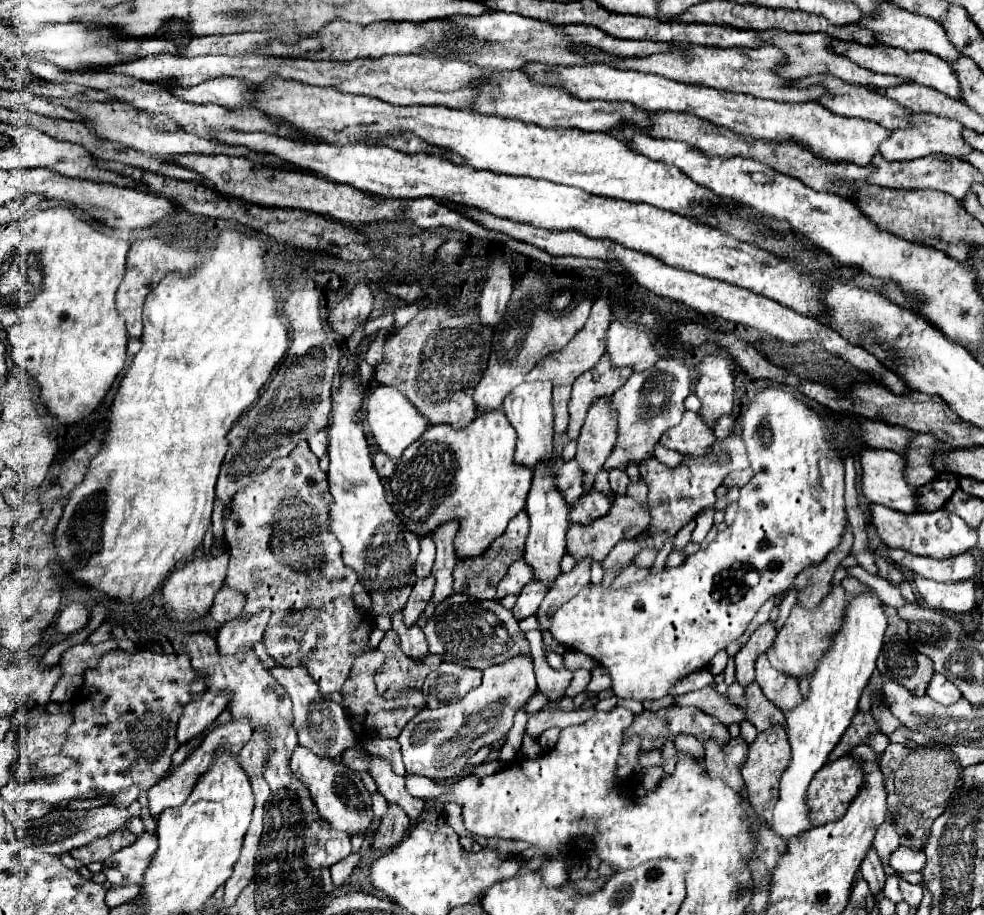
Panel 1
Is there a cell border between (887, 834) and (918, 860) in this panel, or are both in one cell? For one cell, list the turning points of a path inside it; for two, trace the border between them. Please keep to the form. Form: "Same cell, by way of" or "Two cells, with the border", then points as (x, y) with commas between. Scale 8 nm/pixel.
Two cells, with the border (894, 873), (894, 870), (889, 866), (888, 859), (890, 858), (891, 852), (894, 852), (900, 845)

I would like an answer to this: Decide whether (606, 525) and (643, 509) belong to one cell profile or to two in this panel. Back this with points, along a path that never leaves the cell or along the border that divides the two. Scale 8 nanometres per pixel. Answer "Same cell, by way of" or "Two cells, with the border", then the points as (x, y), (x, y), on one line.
Same cell, by way of (612, 519)

